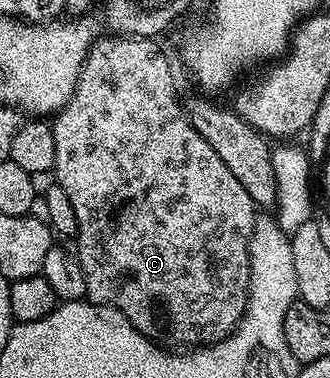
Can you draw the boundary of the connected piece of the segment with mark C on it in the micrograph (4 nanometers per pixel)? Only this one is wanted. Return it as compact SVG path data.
M100 36L92 45L75 94L71 96L67 106L59 110L53 121L53 139L57 143L53 181L61 187L61 191L65 191L65 195L69 195L69 202L76 215L77 240L79 239L77 256L85 275L86 300L92 305L108 305L121 311L121 315L125 315L125 319L129 319L129 323L133 323L133 327L141 331L141 335L164 347L215 345L239 326L247 309L247 292L251 286L249 243L255 230L256 203L249 191L241 187L233 171L229 171L229 167L221 163L221 155L217 155L217 151L213 151L213 147L209 147L209 143L205 143L205 139L197 135L193 123L189 123L184 102L181 97L179 101L179 93L175 90L171 65L167 62L166 55L155 46L156 42L146 37L106 36Z

